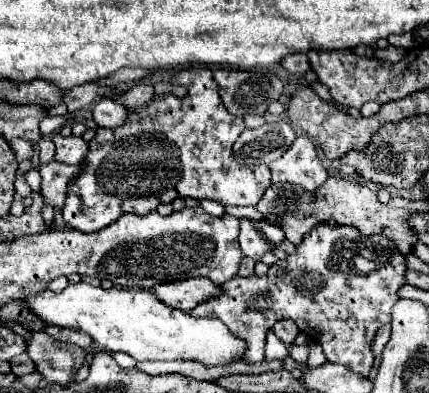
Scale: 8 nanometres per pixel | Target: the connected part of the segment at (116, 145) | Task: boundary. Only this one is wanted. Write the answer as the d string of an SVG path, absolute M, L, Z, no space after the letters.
M183 68L171 80L173 84L185 86L187 94L177 98L167 94L155 100L145 108L129 110L129 118L119 128L99 128L95 138L89 142L89 152L81 174L73 180L73 190L63 206L63 218L71 228L81 232L97 232L107 224L115 222L123 214L145 216L155 212L159 204L169 204L175 198L195 198L195 200L217 200L231 206L255 206L265 188L271 184L271 172L267 166L247 168L233 158L233 144L239 134L245 130L241 118L227 114L215 80L209 68Z

